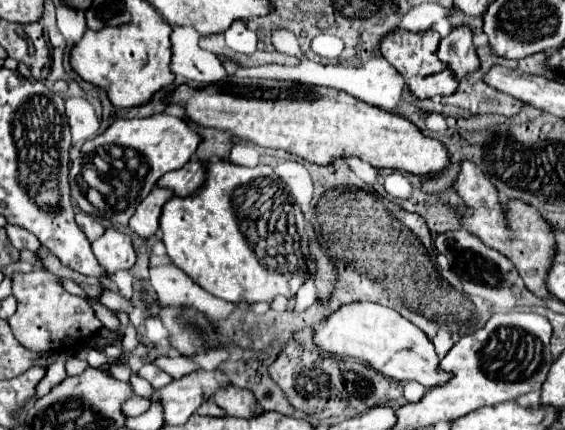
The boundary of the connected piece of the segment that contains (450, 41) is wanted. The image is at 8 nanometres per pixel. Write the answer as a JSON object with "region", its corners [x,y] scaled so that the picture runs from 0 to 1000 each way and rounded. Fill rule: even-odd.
{"region":[[[818,58],[800,67],[775,109],[775,133],[779,142],[786,142],[793,151],[793,160],[800,160],[811,179],[835,170],[850,156],[846,128],[842,128],[842,109],[835,100],[835,67]]]}

